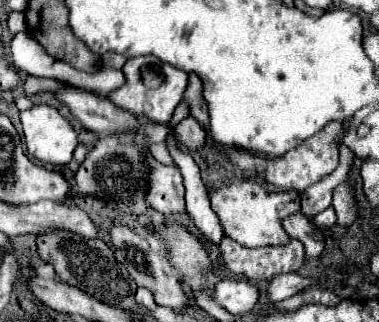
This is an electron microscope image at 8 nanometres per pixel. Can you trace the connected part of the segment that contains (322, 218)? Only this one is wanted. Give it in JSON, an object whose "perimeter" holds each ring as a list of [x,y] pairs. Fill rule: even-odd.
{"perimeter":[[[329,206],[329,208],[323,210],[321,214],[317,214],[317,216],[315,216],[315,224],[317,224],[319,228],[331,228],[331,226],[335,224],[335,210]]]}

